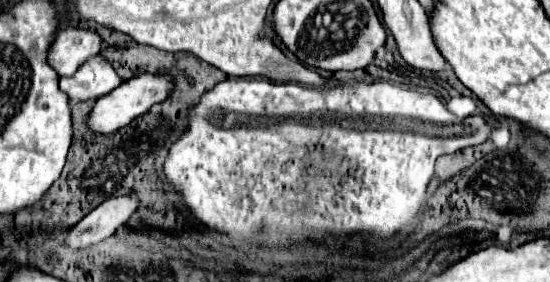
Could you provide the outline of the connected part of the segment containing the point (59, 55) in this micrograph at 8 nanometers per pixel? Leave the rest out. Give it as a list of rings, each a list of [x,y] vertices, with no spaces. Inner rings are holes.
[[[67,27],[57,33],[49,49],[49,65],[61,75],[73,75],[81,63],[97,55],[101,37],[91,29]]]

